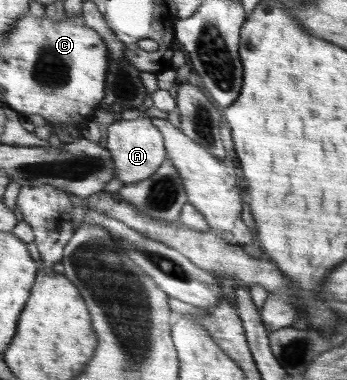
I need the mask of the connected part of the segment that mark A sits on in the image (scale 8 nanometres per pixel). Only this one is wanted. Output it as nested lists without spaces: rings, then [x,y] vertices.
[[[119,117],[111,126],[108,126],[107,132],[107,148],[111,150],[115,162],[115,177],[118,177],[125,185],[149,178],[167,159],[162,131],[149,117],[138,117],[133,120]]]

